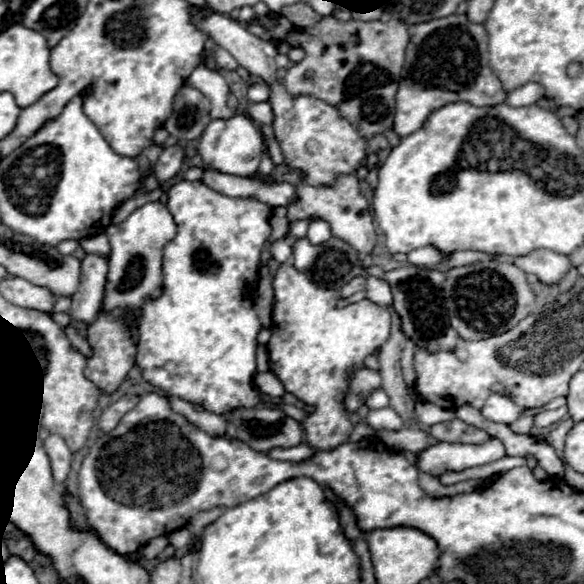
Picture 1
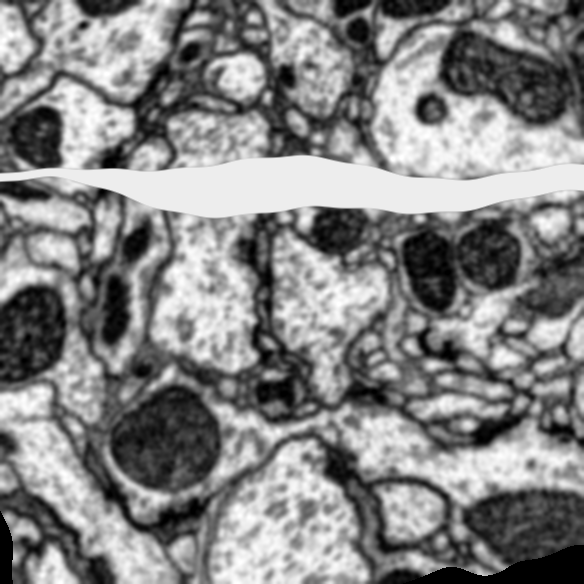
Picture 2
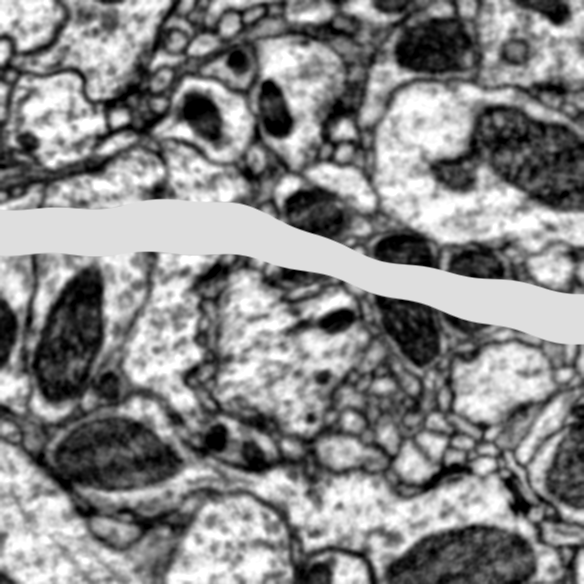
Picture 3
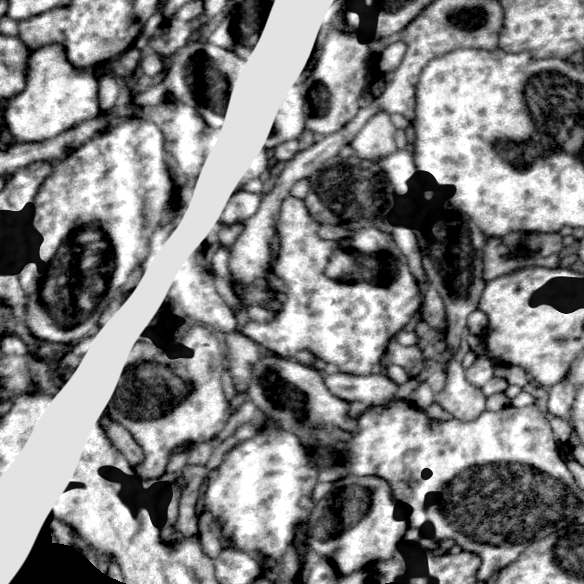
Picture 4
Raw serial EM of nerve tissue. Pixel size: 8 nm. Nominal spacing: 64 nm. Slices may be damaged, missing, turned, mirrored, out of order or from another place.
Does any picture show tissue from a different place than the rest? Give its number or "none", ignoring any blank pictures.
none

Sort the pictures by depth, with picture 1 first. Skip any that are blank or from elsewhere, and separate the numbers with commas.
1, 2, 3, 4

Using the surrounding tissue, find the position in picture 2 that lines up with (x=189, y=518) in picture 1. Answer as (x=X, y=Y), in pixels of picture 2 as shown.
(x=201, y=497)

